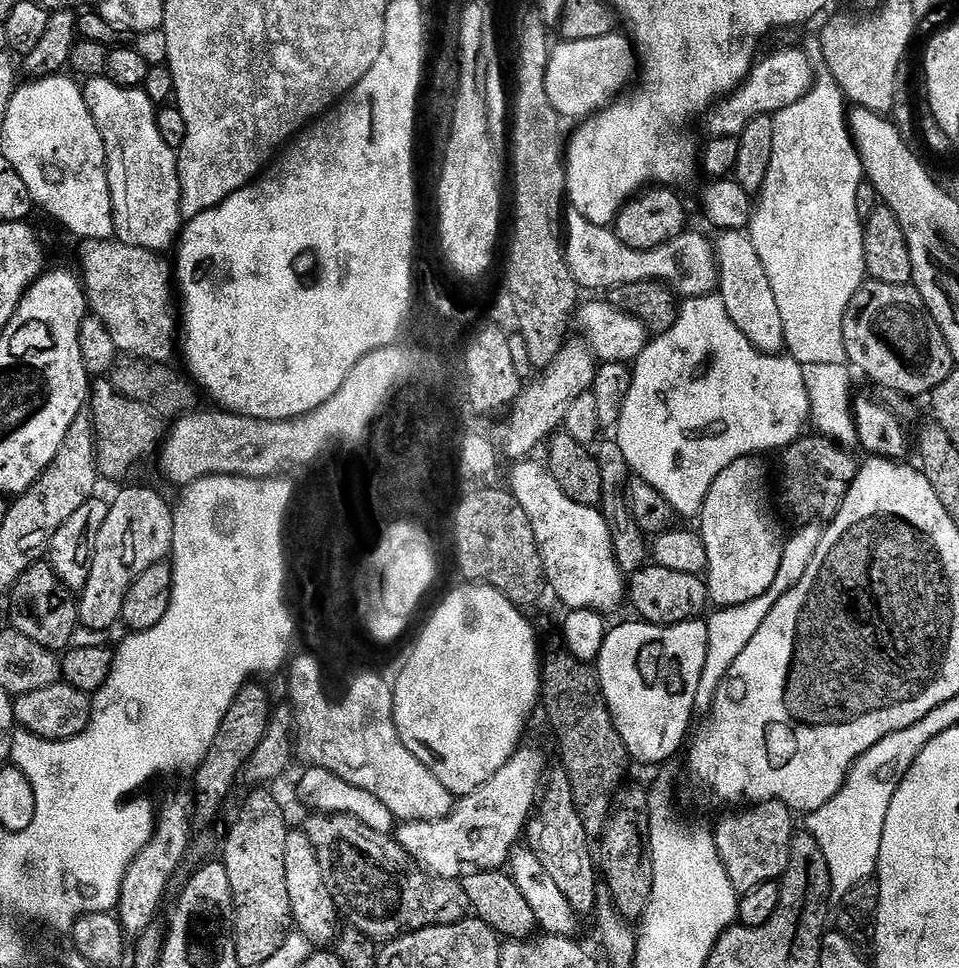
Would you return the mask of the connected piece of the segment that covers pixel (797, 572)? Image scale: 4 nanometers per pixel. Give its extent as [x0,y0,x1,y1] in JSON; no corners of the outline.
[695,526,821,714]

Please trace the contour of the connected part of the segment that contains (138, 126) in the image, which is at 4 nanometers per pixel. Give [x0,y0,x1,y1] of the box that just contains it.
[83,75,182,254]

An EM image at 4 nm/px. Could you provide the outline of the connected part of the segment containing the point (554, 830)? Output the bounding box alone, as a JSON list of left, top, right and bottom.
[537,764,598,914]

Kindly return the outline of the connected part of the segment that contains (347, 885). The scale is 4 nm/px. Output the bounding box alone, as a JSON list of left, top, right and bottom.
[308,814,469,942]

